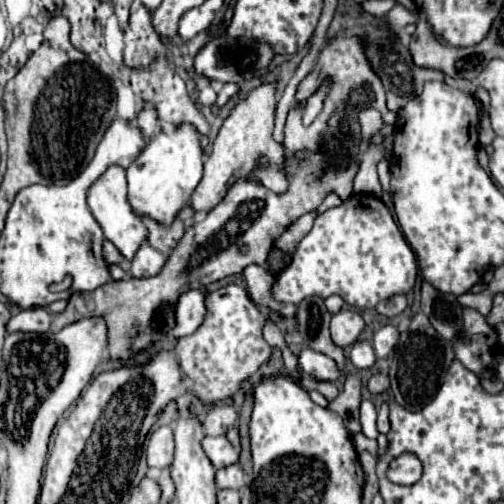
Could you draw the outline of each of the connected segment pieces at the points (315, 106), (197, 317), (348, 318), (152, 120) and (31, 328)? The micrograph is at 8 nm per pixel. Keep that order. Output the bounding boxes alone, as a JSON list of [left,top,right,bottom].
[[303,78,331,126],[173,288,207,338],[331,310,365,348],[137,104,157,138],[7,308,51,332]]

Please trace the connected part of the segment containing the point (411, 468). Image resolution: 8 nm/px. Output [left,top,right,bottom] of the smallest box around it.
[387,454,421,486]

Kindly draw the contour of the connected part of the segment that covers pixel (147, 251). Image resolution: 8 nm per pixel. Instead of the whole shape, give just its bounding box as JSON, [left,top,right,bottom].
[131,244,167,278]

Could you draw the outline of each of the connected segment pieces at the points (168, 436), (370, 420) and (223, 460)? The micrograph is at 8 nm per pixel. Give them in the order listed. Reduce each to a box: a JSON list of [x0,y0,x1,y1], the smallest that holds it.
[[147,426,173,468],[361,400,379,438],[203,436,239,468]]

